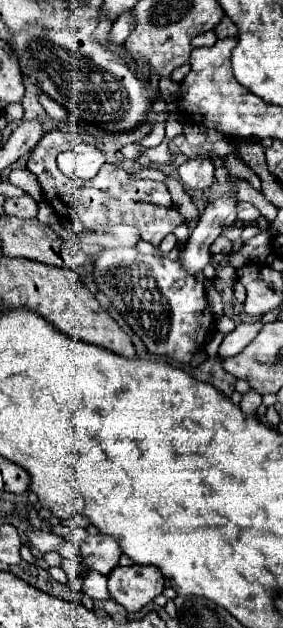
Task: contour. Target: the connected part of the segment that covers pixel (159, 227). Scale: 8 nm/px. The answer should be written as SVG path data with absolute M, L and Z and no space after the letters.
M52 131L46 133L38 145L32 149L28 159L28 169L38 177L44 199L54 207L58 215L76 213L78 219L86 227L98 227L98 225L132 225L140 233L140 239L152 243L154 247L160 245L160 241L170 235L178 225L184 223L184 217L176 211L170 193L164 183L148 181L148 179L130 179L128 173L122 171L122 177L94 177L90 181L72 181L66 175L62 175L56 167L58 153L78 145L82 141L76 133L64 133L64 131Z

